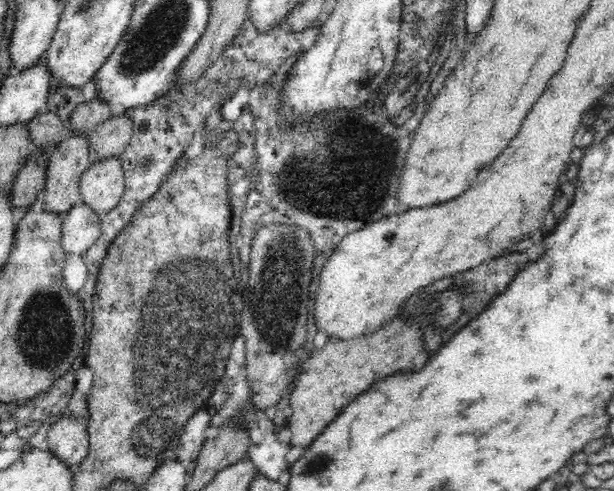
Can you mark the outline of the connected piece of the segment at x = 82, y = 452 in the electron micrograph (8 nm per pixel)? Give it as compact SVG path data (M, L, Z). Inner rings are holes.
M66 414L51 425L43 447L62 458L74 472L89 452L89 433L86 421L77 421L74 414Z

